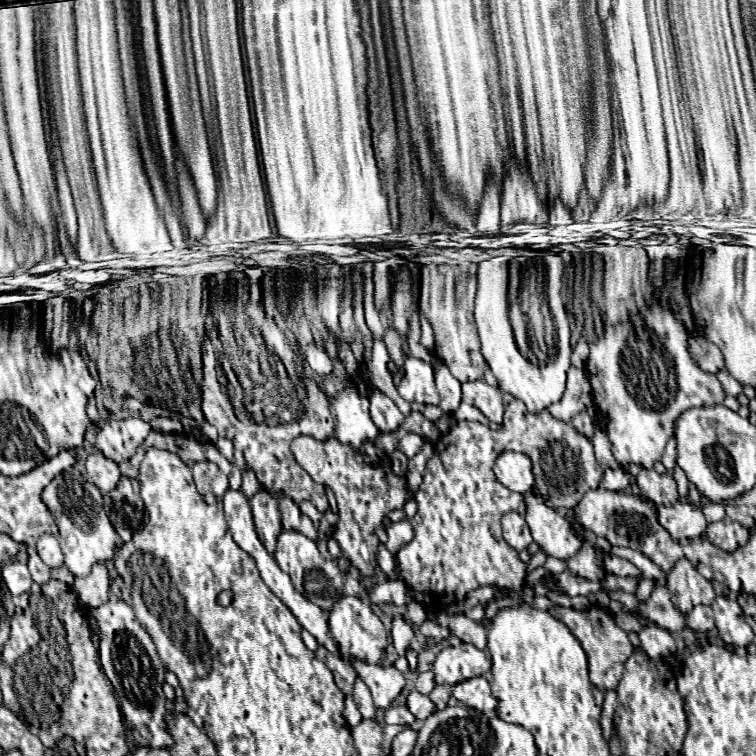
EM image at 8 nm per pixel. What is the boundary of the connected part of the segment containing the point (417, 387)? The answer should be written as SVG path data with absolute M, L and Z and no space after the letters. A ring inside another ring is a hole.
M408 357L404 363L406 375L398 385L398 393L406 399L406 401L416 401L416 403L430 403L430 405L438 405L440 397L434 385L434 371L428 363Z

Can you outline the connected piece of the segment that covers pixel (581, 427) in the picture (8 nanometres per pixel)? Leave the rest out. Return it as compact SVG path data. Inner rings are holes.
M582 411L582 413L578 413L574 419L572 419L572 425L582 433L582 435L586 435L588 439L592 439L592 433L594 433L594 425L592 425L592 419L590 419L590 415L586 413L586 411Z

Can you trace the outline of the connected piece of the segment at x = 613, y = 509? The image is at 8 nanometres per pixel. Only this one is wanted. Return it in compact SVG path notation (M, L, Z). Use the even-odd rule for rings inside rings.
M598 487L594 491L588 491L584 499L578 503L576 519L582 523L584 529L590 529L596 535L606 537L610 545L630 547L634 551L644 553L664 573L670 573L672 565L676 565L676 561L684 555L684 545L680 545L680 541L672 541L672 535L658 523L656 505L648 501L646 497L632 495L626 491L608 491L604 487Z

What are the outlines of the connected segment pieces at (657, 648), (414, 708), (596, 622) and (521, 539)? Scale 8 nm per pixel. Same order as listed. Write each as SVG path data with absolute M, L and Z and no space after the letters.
M654 623L646 625L638 635L640 635L640 647L648 653L650 659L654 659L654 657L666 659L676 653L676 643L674 643L672 635Z
M410 691L406 705L408 705L408 709L416 715L416 719L422 719L422 721L424 721L430 713L436 711L436 707L432 705L432 701L430 701L426 695L418 693L418 691Z
M554 607L554 609L550 609L550 613L556 619L564 621L570 627L570 631L576 635L576 639L582 643L582 647L588 655L588 665L590 665L588 669L590 669L592 685L596 685L600 691L616 689L616 685L618 685L618 681L624 673L624 663L632 655L634 647L632 647L628 635L620 627L616 627L610 613L600 609L600 607L590 607L590 609L584 609L584 611Z
M506 513L502 517L502 531L504 531L504 539L510 547L514 547L516 551L526 549L532 543L532 535L530 529L524 521L524 517L520 513Z

